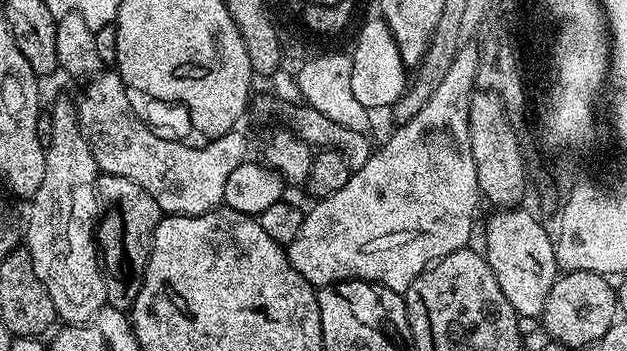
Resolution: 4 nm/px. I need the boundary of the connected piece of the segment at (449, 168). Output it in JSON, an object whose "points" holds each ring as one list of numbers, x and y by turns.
{"points":[[465,45,461,48,457,56,454,57,453,65,447,70,442,85,434,90,434,95,415,114,414,118,397,126,395,128,396,132,381,147,379,144,373,150,372,155,366,161,366,165,362,165,362,169,351,172,349,180,346,181,346,185,342,186,342,189,338,189,334,194,324,198,317,198,313,202,313,207,310,209,308,207,304,211,304,220,298,235,294,237,292,243,287,245,286,250,288,260,294,265,294,269,298,269,298,273,302,273,302,277,306,277,306,281,311,283,313,287,319,289,346,279,365,279,368,283,378,283,381,287,389,287,392,291,407,293,410,285,414,285,414,281,419,275,428,270,432,264,450,253,465,250,471,244,468,242,472,239,472,226,476,223,476,206,482,203,482,196,478,185,478,173,474,169,474,157,468,151,466,140,468,138,468,100,476,87,476,74,478,73,479,64,480,53,475,46]]}

